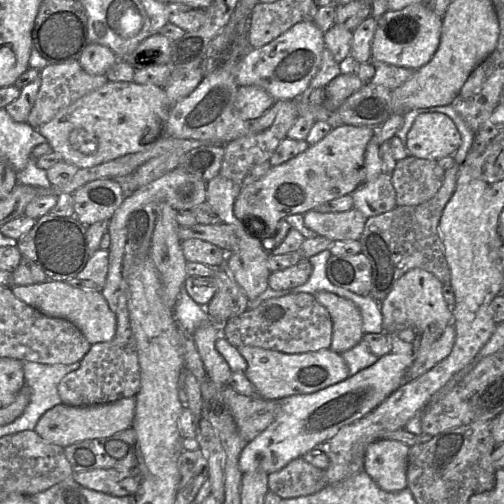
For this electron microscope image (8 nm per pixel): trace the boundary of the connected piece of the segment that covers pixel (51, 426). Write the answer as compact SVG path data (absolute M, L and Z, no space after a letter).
M136 397L123 398L111 403L74 407L59 404L47 411L38 421L35 431L45 441L63 448L87 439L106 438L132 426Z

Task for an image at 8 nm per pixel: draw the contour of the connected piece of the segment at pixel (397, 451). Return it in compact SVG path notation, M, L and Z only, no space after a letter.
M378 439L366 449L364 471L381 489L400 491L407 487L409 449L409 446L397 440Z

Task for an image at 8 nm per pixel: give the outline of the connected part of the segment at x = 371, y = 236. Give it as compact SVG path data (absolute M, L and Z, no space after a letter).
M451 105L410 109L404 112L403 123L395 134L401 139L404 145L406 144L408 131L415 118L425 112L440 112L450 117L461 134L461 144L453 154L455 164L445 170L442 186L432 198L419 205L396 206L390 211L367 218L359 241L361 244L361 253L369 259L372 266L370 295L377 301L383 300L392 290L395 282L413 268L420 268L431 272L443 284L449 284L451 279L451 273L445 258L445 250L438 227L443 209L455 190L459 165L465 160L473 143L475 133L470 130L466 122Z

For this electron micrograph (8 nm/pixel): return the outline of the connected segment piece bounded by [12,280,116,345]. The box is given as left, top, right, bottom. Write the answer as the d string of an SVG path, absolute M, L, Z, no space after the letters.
M66 281L47 282L12 287L13 294L41 313L55 318L64 318L75 324L91 345L113 340L116 334L116 317L111 311L102 290L76 288Z

